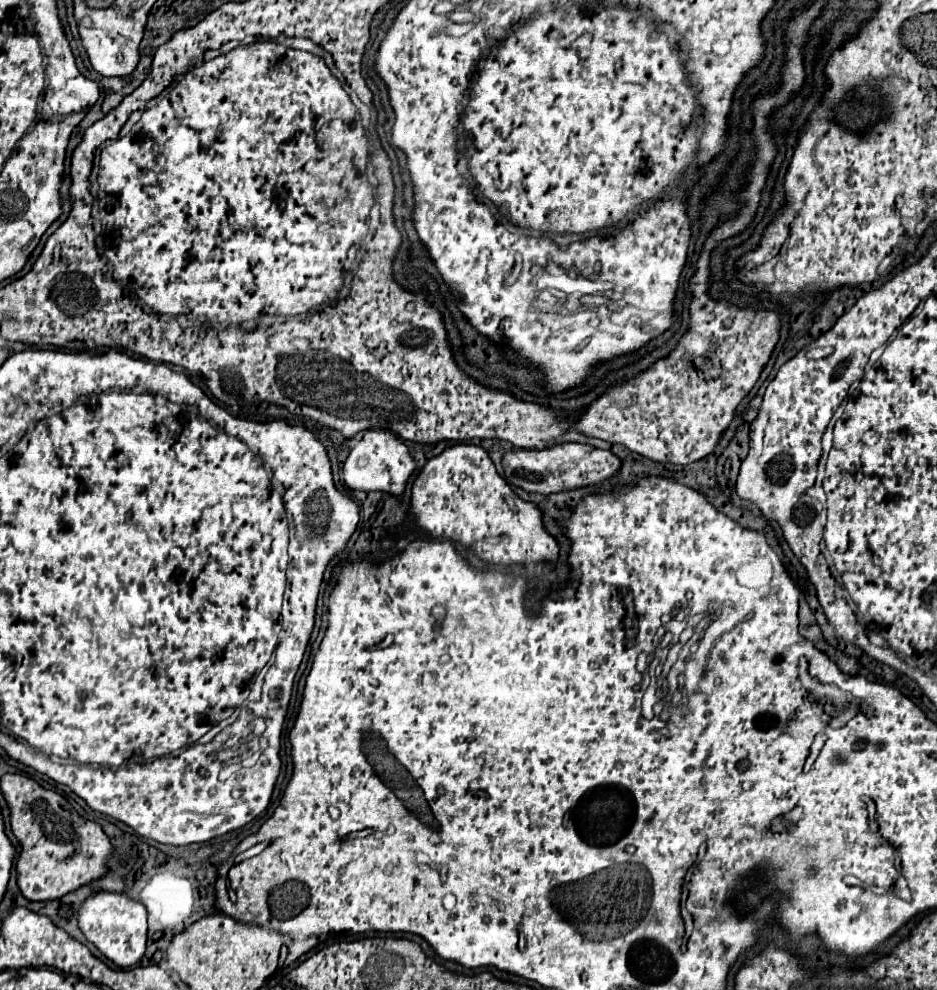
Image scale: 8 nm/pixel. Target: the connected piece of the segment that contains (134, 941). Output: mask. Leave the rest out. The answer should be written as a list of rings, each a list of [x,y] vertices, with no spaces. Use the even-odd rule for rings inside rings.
[[[101,890],[81,902],[77,912],[77,924],[83,936],[99,948],[99,952],[109,958],[119,968],[135,966],[145,954],[147,944],[147,910],[141,902],[129,898],[121,892]]]

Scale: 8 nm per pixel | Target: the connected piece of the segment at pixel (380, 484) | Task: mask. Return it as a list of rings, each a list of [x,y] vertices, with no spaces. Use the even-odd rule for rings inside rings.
[[[365,430],[365,436],[359,440],[359,444],[351,450],[349,458],[343,466],[343,478],[349,489],[354,491],[371,492],[381,490],[397,500],[405,492],[407,480],[415,470],[415,462],[409,454],[409,448],[399,442],[399,438],[391,430]]]

